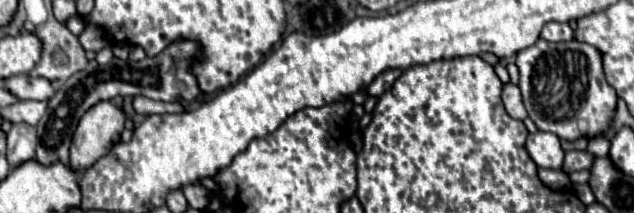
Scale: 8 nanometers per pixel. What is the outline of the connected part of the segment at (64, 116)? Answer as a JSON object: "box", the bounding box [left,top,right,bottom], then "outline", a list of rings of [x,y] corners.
{"box":[36,42,200,166],"outline":[[[182,42],[182,46],[170,46],[166,54],[160,54],[158,58],[144,58],[140,62],[120,60],[114,58],[110,64],[98,66],[94,72],[82,70],[66,80],[66,84],[54,94],[54,98],[48,100],[46,114],[40,118],[36,130],[40,138],[40,148],[36,152],[36,162],[50,166],[54,162],[68,162],[68,148],[72,132],[76,130],[82,114],[98,104],[100,100],[112,100],[114,96],[146,96],[152,100],[164,100],[164,102],[176,102],[176,100],[188,100],[192,102],[200,90],[194,82],[194,74],[190,74],[190,66],[186,66],[186,58],[190,54],[196,54],[198,46],[190,46],[190,42]]]}

